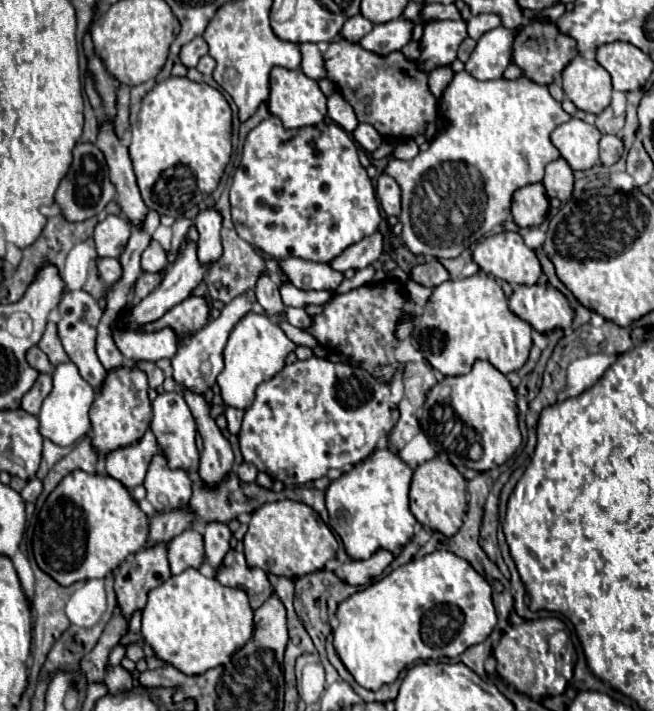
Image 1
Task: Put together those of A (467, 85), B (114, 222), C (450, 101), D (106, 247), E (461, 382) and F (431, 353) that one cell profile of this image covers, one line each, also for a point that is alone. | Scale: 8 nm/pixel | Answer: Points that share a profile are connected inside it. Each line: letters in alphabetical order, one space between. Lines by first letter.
A C
B D
E
F

